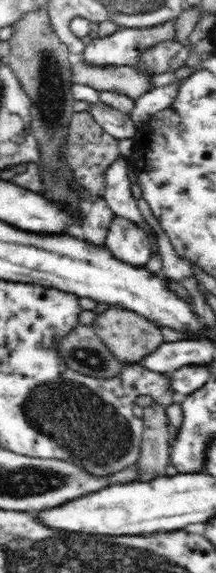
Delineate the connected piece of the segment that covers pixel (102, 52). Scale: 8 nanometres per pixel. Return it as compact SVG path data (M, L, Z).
M173 21L154 28L120 27L107 37L95 38L84 46L84 60L91 66L135 66L138 57L152 45L173 40Z

